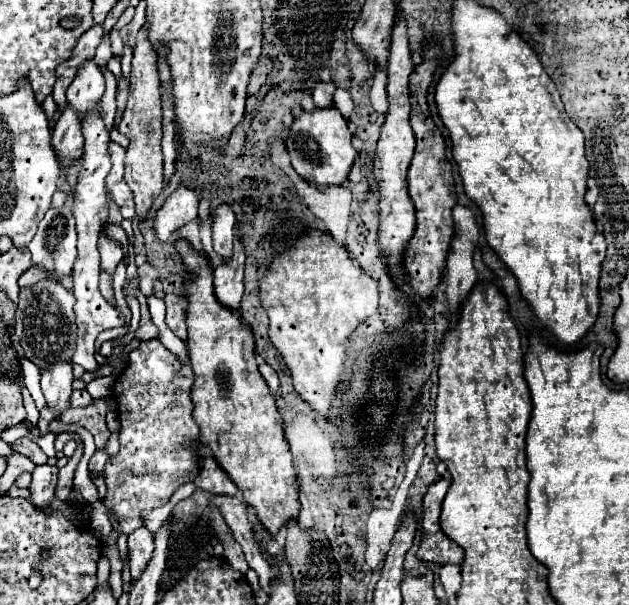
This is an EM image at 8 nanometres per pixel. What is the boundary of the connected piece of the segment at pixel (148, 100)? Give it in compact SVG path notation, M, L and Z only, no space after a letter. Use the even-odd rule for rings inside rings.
M143 27L137 31L137 43L133 49L131 63L131 93L119 123L119 133L129 137L127 157L125 157L125 181L135 193L137 217L145 219L147 209L153 199L163 189L163 155L161 155L161 91L159 91L159 75L157 75L157 53L153 53L153 45L147 41L149 29Z

